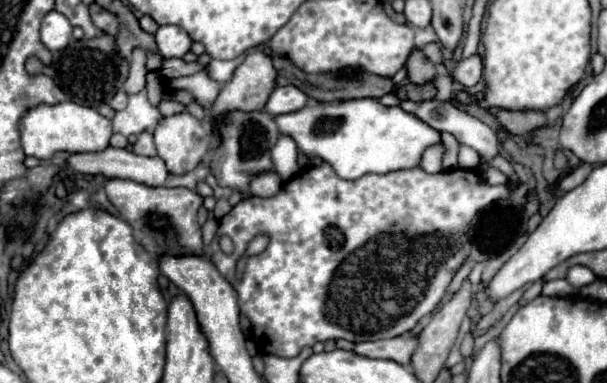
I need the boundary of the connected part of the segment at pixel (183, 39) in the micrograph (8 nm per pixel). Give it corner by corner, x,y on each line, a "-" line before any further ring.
160,26
156,32
156,44
164,58
182,58
190,50
192,38
180,26

